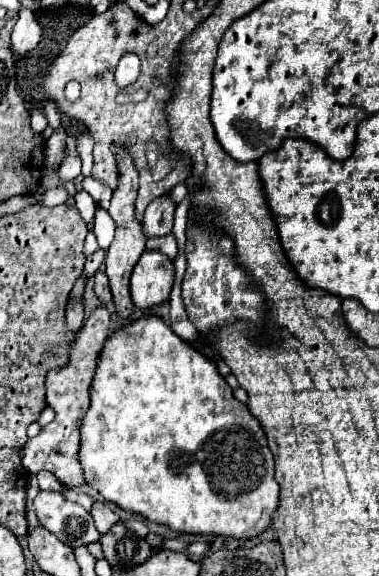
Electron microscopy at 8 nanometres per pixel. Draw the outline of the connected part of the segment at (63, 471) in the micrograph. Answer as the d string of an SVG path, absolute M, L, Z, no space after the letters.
M98 307L90 319L84 323L84 327L78 331L78 339L72 345L70 351L70 363L68 367L62 369L52 369L46 375L46 399L48 405L54 409L56 419L46 425L40 435L34 439L28 439L26 445L20 451L20 459L26 471L38 473L42 469L48 469L54 473L66 487L78 487L84 483L84 471L78 461L78 445L80 445L80 425L82 417L90 405L90 381L96 371L96 361L98 355L112 333L112 323L110 323L110 313L106 307Z

